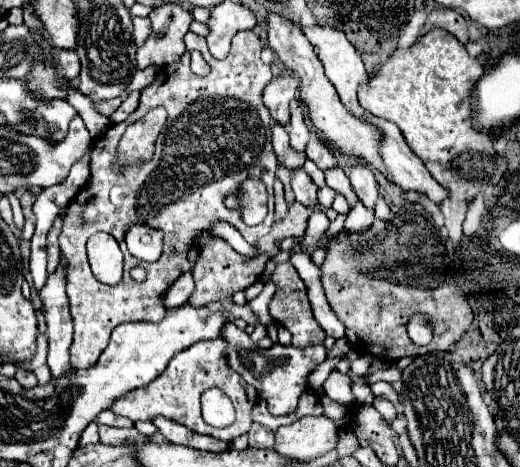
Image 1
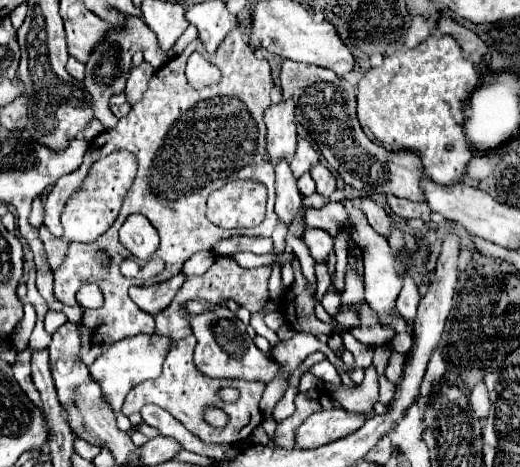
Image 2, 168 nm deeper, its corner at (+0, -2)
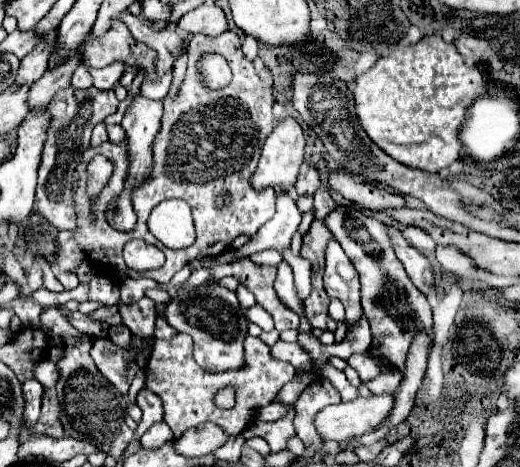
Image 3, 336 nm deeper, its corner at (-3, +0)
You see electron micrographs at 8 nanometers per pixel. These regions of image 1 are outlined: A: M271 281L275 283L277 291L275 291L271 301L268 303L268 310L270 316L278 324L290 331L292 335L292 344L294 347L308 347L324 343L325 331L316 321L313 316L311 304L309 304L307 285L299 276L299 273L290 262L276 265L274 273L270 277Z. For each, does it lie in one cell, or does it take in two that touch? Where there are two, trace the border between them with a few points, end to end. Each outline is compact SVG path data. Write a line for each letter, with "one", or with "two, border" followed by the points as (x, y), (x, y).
A: one

